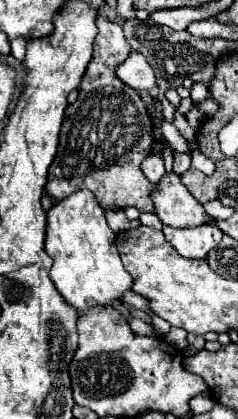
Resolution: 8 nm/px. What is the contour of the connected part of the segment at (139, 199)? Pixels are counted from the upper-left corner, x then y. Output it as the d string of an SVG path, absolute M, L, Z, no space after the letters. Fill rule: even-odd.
M97 17L97 29L93 59L81 77L79 97L65 109L59 149L49 167L45 193L61 201L79 189L87 189L105 211L119 211L125 207L153 211L149 191L155 185L141 171L141 161L151 153L155 143L153 121L137 91L125 87L115 75L117 63L129 57L131 47L121 25Z

